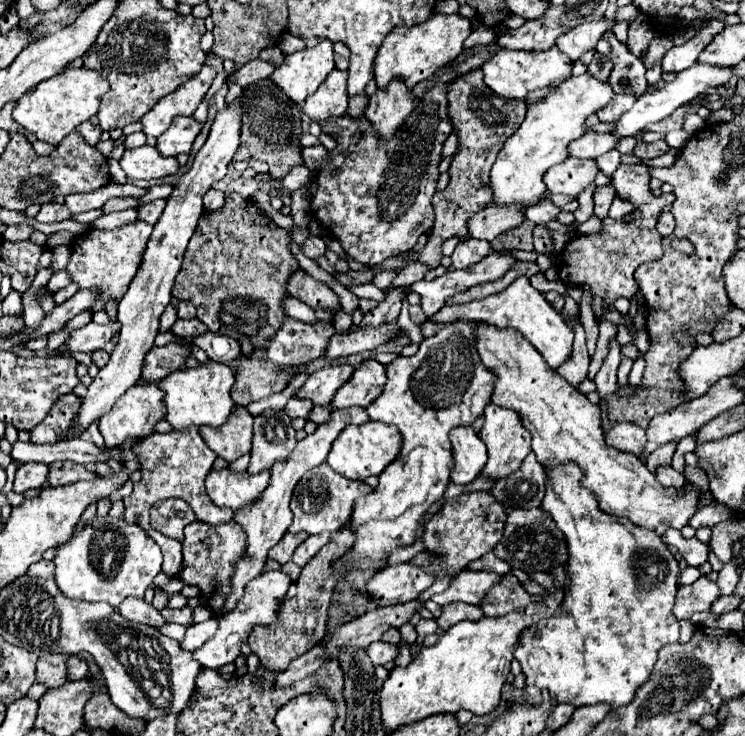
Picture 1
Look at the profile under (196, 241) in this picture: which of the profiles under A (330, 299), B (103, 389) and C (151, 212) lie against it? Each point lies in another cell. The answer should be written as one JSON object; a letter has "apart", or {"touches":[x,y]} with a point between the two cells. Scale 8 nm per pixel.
{"A":{"touches":[287,281]},"B":{"touches":[183,257]},"C":"apart"}

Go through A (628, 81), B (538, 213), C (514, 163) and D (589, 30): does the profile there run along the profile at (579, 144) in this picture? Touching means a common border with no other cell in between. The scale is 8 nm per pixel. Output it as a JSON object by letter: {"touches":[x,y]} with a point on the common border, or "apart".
{"A":"apart","B":"apart","C":{"touches":[573,140]},"D":"apart"}

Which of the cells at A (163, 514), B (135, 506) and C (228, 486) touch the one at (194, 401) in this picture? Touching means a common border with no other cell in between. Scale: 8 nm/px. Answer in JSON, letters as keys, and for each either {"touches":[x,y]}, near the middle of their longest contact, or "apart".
{"A":"apart","B":{"touches":[185,428]},"C":"apart"}

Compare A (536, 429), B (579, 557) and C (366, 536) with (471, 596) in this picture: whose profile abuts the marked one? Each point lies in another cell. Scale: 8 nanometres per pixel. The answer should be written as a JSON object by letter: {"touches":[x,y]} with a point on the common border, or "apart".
{"A":"apart","B":"apart","C":"apart"}

